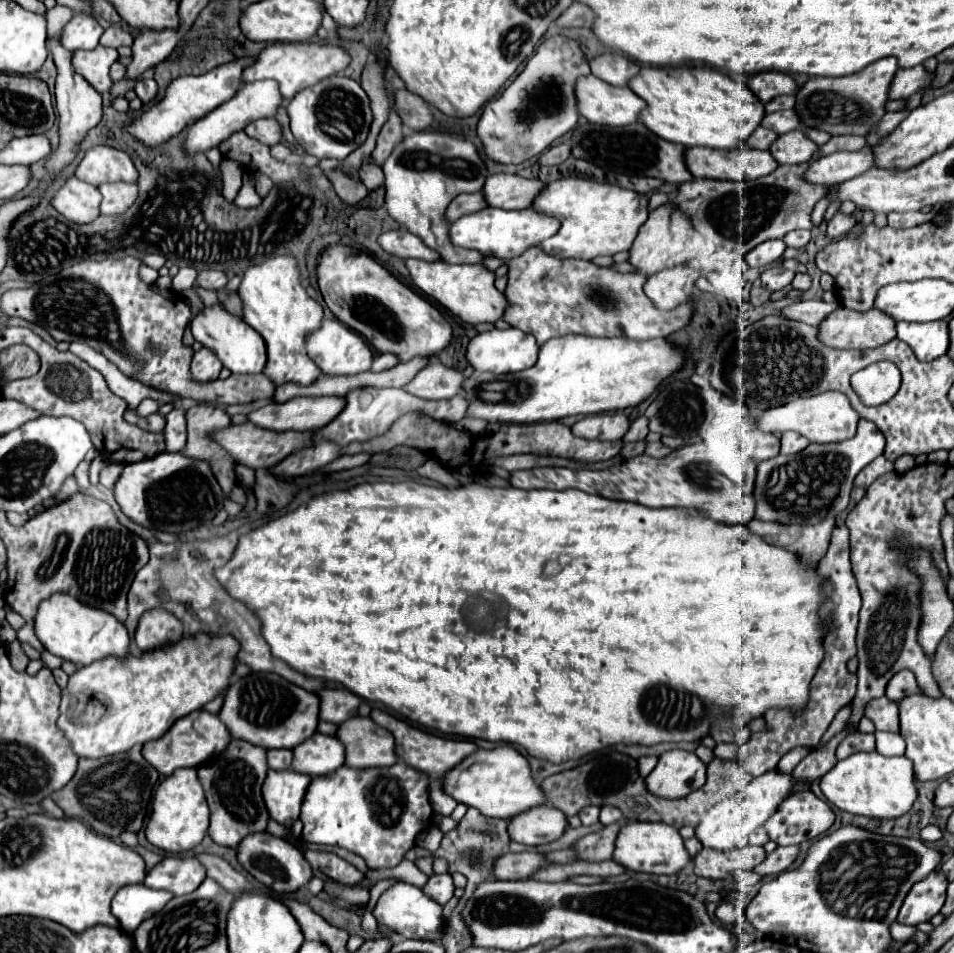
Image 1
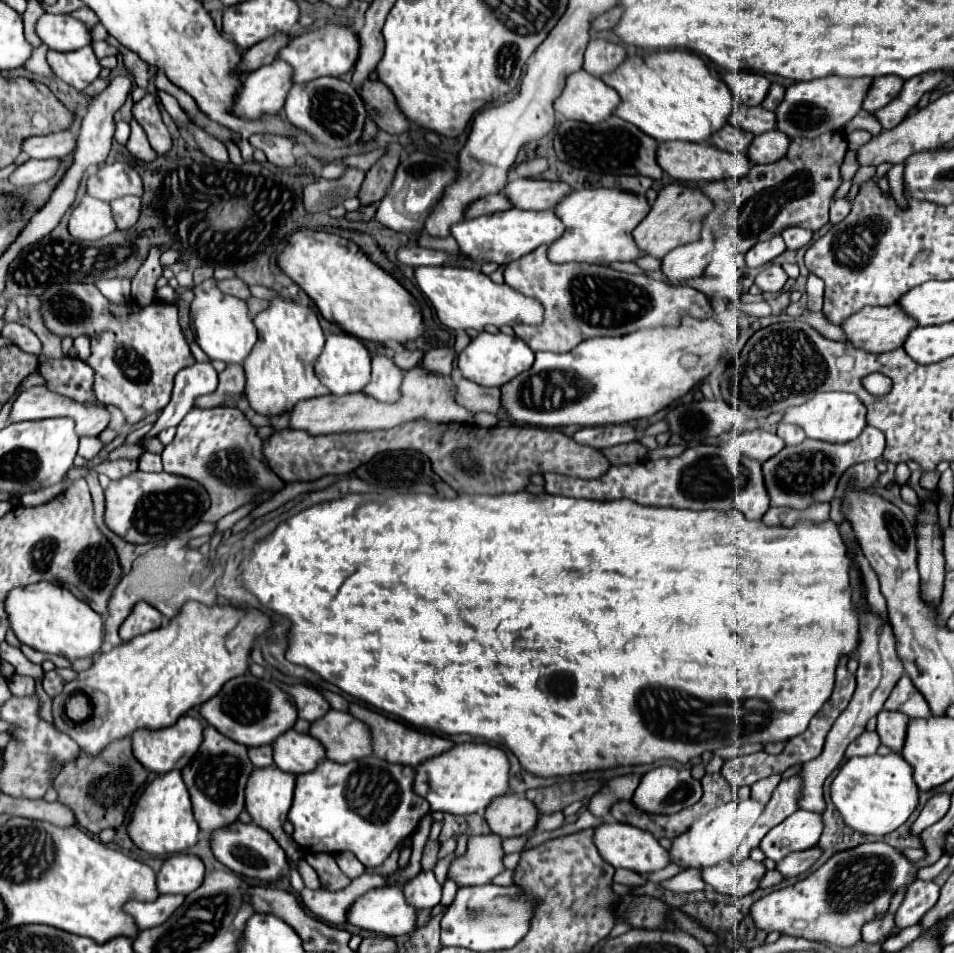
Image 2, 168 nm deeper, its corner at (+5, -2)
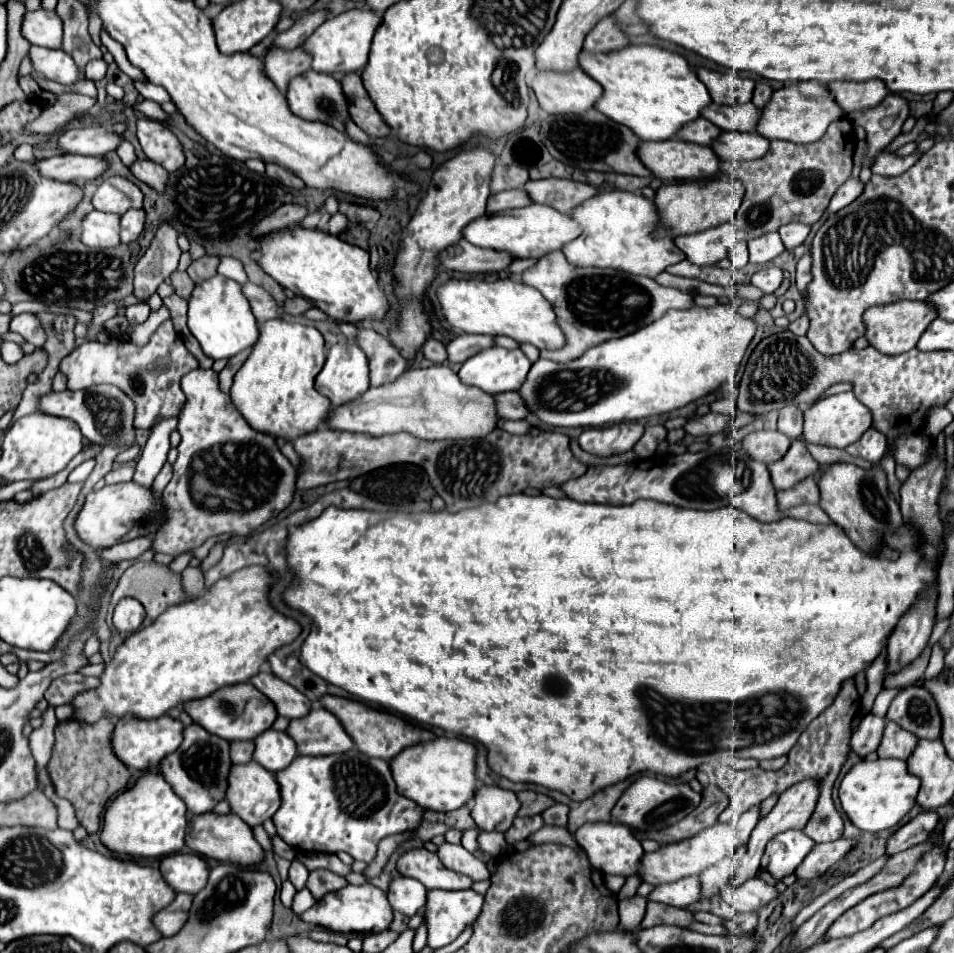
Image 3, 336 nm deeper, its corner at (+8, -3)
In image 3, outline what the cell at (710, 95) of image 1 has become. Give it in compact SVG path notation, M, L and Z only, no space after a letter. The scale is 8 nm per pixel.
M625 46L619 52L611 52L611 56L587 56L587 52L581 52L579 58L579 66L605 88L595 108L607 118L629 126L639 140L675 138L687 122L697 120L711 104L705 84L677 52L657 46Z

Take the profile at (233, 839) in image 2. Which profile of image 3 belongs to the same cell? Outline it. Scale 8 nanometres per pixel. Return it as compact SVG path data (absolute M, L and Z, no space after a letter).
M209 812L207 816L195 816L189 822L187 830L187 846L207 858L227 862L227 864L239 864L239 866L257 866L265 860L265 850L259 846L259 842L253 836L253 830L239 820L239 816L219 816Z

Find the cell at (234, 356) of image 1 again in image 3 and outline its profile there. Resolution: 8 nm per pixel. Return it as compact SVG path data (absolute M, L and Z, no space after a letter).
M219 274L195 286L195 290L189 298L187 326L189 326L191 334L199 340L205 356L209 356L213 360L231 358L247 348L253 348L255 340L259 336L255 316L251 314L249 302L241 292L241 284L237 284L235 280L223 278Z

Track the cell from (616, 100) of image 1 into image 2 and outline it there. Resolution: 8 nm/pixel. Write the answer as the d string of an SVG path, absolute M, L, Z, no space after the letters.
M580 69L566 79L562 95L554 101L554 111L566 119L600 123L614 113L614 107L618 103L620 95L612 87Z

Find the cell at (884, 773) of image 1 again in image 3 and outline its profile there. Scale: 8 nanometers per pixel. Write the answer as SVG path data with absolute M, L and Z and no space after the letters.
M877 758L857 762L841 780L839 800L847 818L865 832L881 832L899 824L913 808L919 792L919 778L907 772L907 764L897 758Z

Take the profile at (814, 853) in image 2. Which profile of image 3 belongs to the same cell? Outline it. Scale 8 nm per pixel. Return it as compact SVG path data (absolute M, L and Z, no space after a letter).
M839 838L835 842L827 842L827 844L817 844L805 856L805 860L799 864L799 868L795 870L795 876L803 878L803 880L811 880L811 878L817 878L817 876L825 874L853 846L855 846L855 842L853 840L845 840L845 838Z

